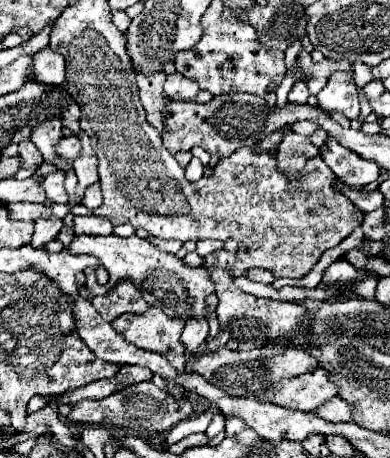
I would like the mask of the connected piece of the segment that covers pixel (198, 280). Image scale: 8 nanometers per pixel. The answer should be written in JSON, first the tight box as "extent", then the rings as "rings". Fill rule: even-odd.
{"extent":[69,235,215,321],"rings":[[[75,235],[69,243],[71,255],[95,255],[103,267],[109,271],[109,283],[105,285],[105,293],[115,285],[117,279],[129,277],[135,287],[143,293],[149,305],[161,307],[169,317],[177,317],[183,321],[189,319],[209,319],[207,317],[207,297],[215,293],[215,283],[205,267],[187,267],[183,259],[159,251],[153,243],[147,239],[141,239],[137,235],[131,237],[89,237],[89,235]]]}

